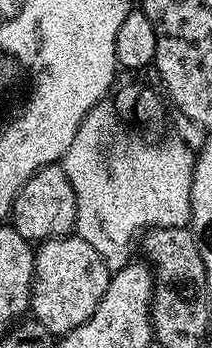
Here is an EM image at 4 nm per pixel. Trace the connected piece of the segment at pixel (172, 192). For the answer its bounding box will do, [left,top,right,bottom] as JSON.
[62,102,196,272]

